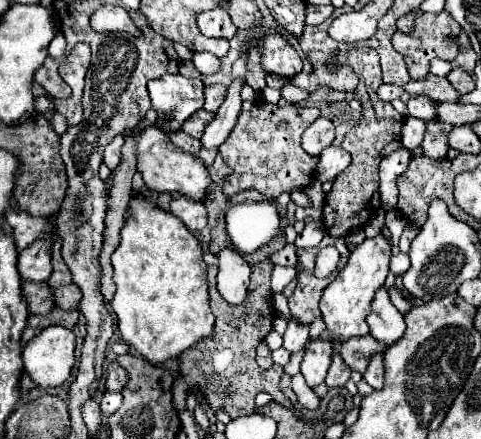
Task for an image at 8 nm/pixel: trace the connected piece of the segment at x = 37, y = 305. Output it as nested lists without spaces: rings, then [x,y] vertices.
[[[22,283],[22,297],[32,315],[48,315],[54,307],[54,299],[50,291],[46,291],[46,283]]]

